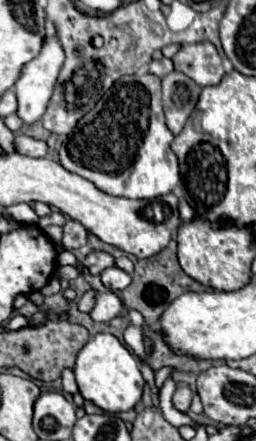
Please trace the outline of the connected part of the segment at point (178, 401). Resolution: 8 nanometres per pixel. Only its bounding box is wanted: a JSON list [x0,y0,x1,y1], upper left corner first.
[173,385,191,411]

